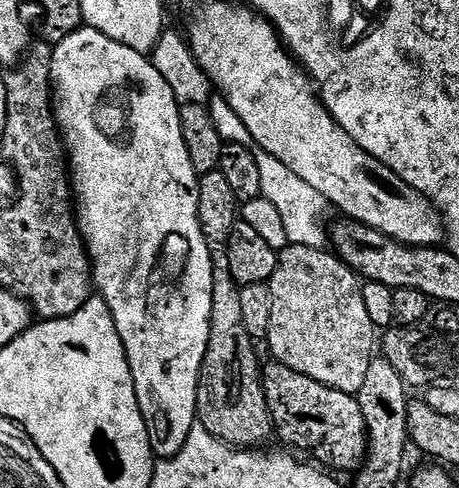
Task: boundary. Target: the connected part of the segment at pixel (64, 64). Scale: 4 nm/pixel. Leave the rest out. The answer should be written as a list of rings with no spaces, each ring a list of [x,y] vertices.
[[[82,25],[53,47],[53,60],[49,70],[49,81],[53,97],[53,117],[57,120],[59,134],[65,145],[67,170],[71,176],[71,195],[75,200],[75,218],[85,249],[89,252],[89,262],[93,264],[93,282],[100,298],[107,301],[111,317],[115,317],[115,329],[119,329],[119,341],[127,353],[127,365],[131,365],[131,377],[135,381],[135,397],[139,397],[139,409],[147,425],[147,437],[151,437],[151,449],[158,460],[174,459],[187,443],[187,437],[197,422],[197,390],[201,366],[207,357],[207,341],[211,333],[211,293],[213,292],[213,255],[197,220],[197,180],[195,165],[187,153],[187,141],[183,141],[181,128],[181,104],[178,103],[171,85],[163,81],[159,69],[155,69],[152,58],[141,55],[119,41],[111,41],[94,27]]]

